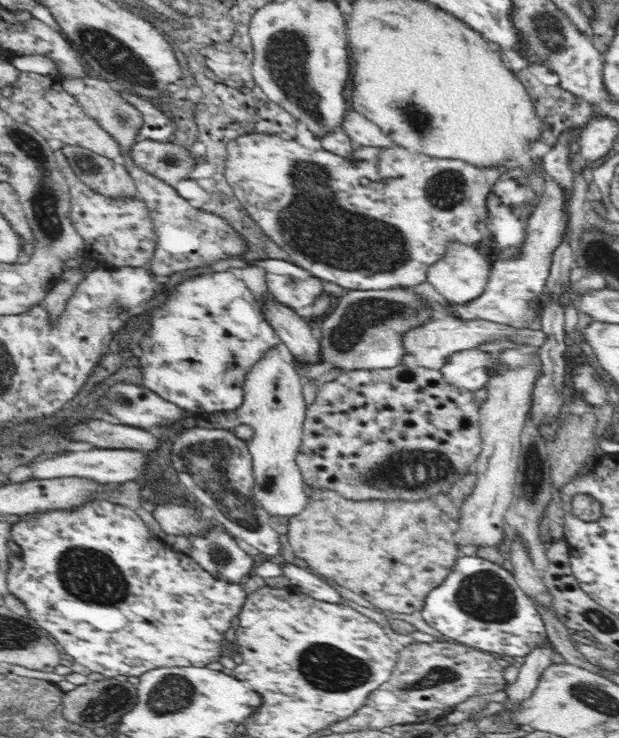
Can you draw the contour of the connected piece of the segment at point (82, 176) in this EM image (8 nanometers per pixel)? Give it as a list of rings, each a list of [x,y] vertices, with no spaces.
[[[64,144],[60,149],[76,176],[94,192],[115,198],[137,196],[138,189],[124,165],[84,147]]]

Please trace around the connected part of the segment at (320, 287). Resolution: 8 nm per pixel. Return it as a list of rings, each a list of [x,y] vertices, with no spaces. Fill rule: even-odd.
[[[267,274],[267,289],[269,295],[274,297],[279,304],[298,311],[308,305],[314,304],[319,296],[329,294],[342,296],[348,292],[340,286],[330,282],[321,282],[318,278],[294,278],[294,276],[280,276],[280,274]]]

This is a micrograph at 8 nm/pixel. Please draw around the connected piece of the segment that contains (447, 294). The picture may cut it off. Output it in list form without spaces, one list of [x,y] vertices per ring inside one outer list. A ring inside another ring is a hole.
[[[452,241],[448,242],[443,257],[428,268],[427,282],[432,284],[448,303],[462,306],[479,298],[484,293],[490,274],[491,267],[488,260],[476,251],[475,247]]]

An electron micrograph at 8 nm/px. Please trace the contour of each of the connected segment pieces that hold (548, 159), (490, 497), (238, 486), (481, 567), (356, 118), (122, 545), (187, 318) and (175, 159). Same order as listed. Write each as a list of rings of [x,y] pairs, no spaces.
[[[568,128],[566,132],[562,132],[558,136],[558,140],[543,157],[543,168],[548,178],[556,181],[562,189],[564,189],[564,207],[568,209],[568,201],[571,198],[572,181],[574,178],[574,170],[569,165],[570,147],[568,143],[574,140],[574,134],[577,129]]]
[[[538,357],[530,366],[524,368],[496,368],[495,374],[492,374],[487,388],[487,398],[479,406],[479,433],[482,439],[482,450],[476,458],[473,472],[476,475],[476,482],[464,504],[460,506],[460,519],[457,522],[457,528],[454,531],[454,541],[461,548],[461,545],[472,546],[475,550],[481,547],[475,546],[498,546],[501,540],[507,536],[507,529],[504,523],[504,514],[512,502],[513,490],[515,485],[515,474],[521,456],[520,434],[524,428],[524,421],[527,420],[532,406],[532,393],[536,379],[541,373],[541,363]]]
[[[193,427],[182,431],[173,441],[170,457],[184,489],[212,510],[212,516],[230,536],[244,540],[259,550],[260,554],[265,554],[266,558],[278,562],[290,586],[316,600],[342,603],[343,597],[316,573],[287,564],[282,559],[279,534],[270,526],[271,514],[262,508],[252,493],[254,475],[248,444],[234,437],[229,429]]]
[[[461,555],[446,576],[446,580],[440,586],[433,588],[424,598],[424,606],[420,612],[422,619],[446,636],[450,642],[466,644],[486,653],[502,654],[508,658],[522,658],[530,654],[534,648],[549,642],[544,620],[540,617],[536,605],[515,582],[513,573],[490,560],[478,557]]]
[[[348,111],[342,116],[341,130],[344,130],[346,136],[350,137],[353,147],[360,146],[374,148],[390,148],[394,146],[392,140],[388,140],[388,136],[384,136],[380,127],[375,122],[368,120],[364,115],[356,111]]]
[[[104,498],[94,500],[94,502],[88,502],[88,504],[82,504],[82,506],[74,508],[74,510],[56,510],[54,512],[36,512],[36,514],[22,515],[20,521],[12,524],[12,532],[10,535],[12,535],[12,540],[14,540],[14,542],[16,542],[18,546],[20,546],[24,554],[21,554],[20,556],[10,554],[9,556],[9,566],[8,572],[6,574],[8,591],[10,591],[10,594],[16,596],[18,600],[23,602],[28,610],[29,617],[32,618],[32,620],[35,620],[36,624],[40,628],[44,628],[44,630],[47,630],[51,634],[51,636],[56,639],[56,642],[60,646],[62,652],[70,654],[75,662],[77,662],[78,664],[82,664],[82,666],[86,666],[86,668],[89,668],[91,672],[98,672],[98,674],[102,674],[102,676],[105,676],[105,678],[114,678],[114,676],[118,675],[127,677],[139,677],[142,676],[144,672],[148,672],[150,669],[158,667],[199,666],[200,668],[202,668],[208,666],[210,662],[218,662],[218,660],[220,660],[220,656],[222,656],[222,648],[228,645],[227,641],[225,640],[224,634],[226,634],[226,631],[228,630],[228,628],[230,628],[232,620],[234,620],[234,618],[238,616],[238,612],[240,612],[240,608],[242,608],[242,605],[244,604],[247,597],[244,588],[242,588],[242,583],[228,583],[224,582],[224,580],[222,579],[216,579],[216,577],[212,576],[210,572],[204,571],[200,564],[197,564],[189,556],[189,554],[172,550],[162,540],[153,537],[152,534],[150,534],[150,530],[146,527],[146,524],[142,521],[142,519],[140,519],[140,516],[138,516],[138,514],[136,514],[134,510],[119,504],[114,504],[113,502],[107,501]]]
[[[230,272],[203,274],[198,278],[182,282],[154,314],[146,338],[140,342],[142,348],[141,383],[160,397],[180,406],[198,418],[216,412],[234,412],[243,404],[243,384],[248,371],[270,348],[281,341],[269,323],[265,321],[262,304],[242,281]]]
[[[141,140],[134,143],[128,153],[138,167],[171,187],[190,178],[190,172],[196,166],[193,152],[169,140]]]

